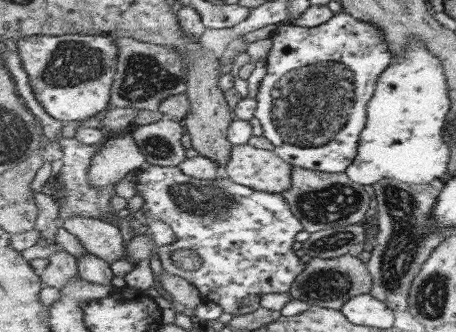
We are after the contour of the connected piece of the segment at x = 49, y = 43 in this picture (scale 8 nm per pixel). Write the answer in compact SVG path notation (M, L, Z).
M100 34L34 35L20 39L16 46L32 92L45 112L54 119L63 124L67 121L78 122L92 118L110 106L110 90L115 82L120 54L116 38Z

